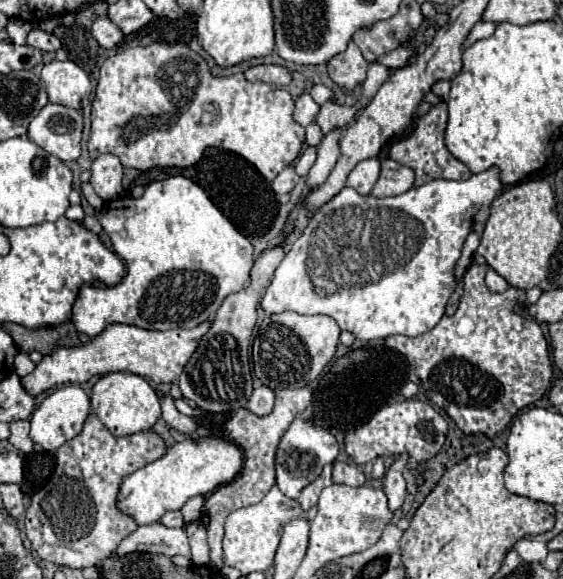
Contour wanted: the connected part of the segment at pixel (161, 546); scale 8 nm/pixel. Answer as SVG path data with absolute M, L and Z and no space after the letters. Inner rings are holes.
M160 521L138 527L130 537L122 541L122 545L116 549L116 555L126 555L134 551L144 553L162 553L166 557L174 555L190 555L190 545L184 529L172 529L162 525Z

